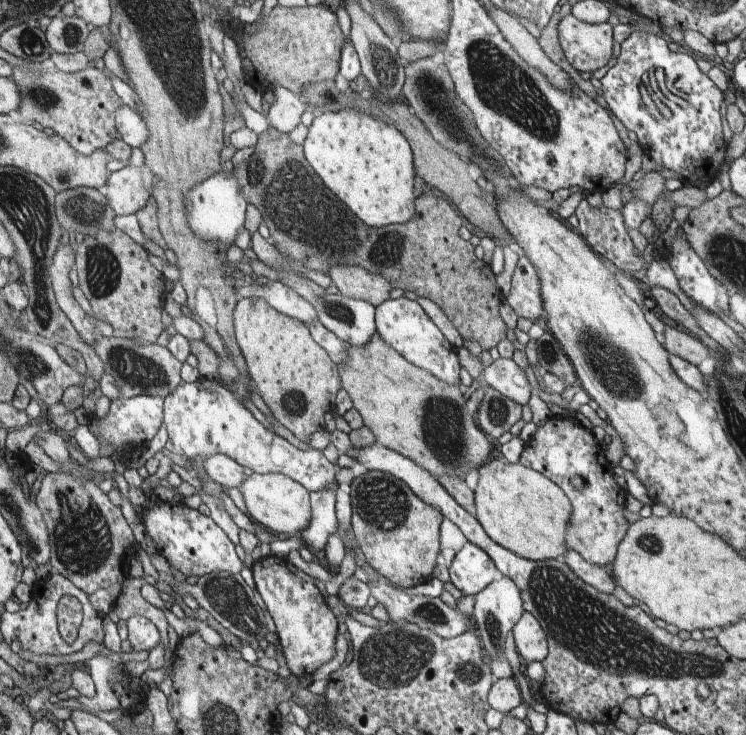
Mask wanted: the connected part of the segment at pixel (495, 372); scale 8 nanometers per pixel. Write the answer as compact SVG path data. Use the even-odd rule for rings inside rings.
M500 357L483 371L484 385L495 388L500 394L522 406L529 404L532 392L530 382L525 370L522 370L513 358Z

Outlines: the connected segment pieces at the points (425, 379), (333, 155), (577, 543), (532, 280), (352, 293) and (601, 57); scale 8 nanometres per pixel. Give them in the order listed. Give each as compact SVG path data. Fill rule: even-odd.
M377 332L366 346L349 346L347 353L349 358L339 364L343 388L353 400L353 407L362 415L363 424L374 434L376 442L413 460L434 476L460 478L474 491L480 471L495 456L493 445L477 425L479 407L475 402L480 400L467 401L460 386L450 386L450 383L439 379L428 369L417 367L388 346Z
M356 109L329 111L314 117L303 146L326 186L369 227L404 226L415 215L410 142L394 125Z
M550 416L539 426L536 435L525 443L519 463L540 471L553 480L568 495L573 505L573 516L566 533L568 550L575 550L591 563L609 567L617 556L617 548L628 533L626 494L614 480L612 463L604 458L590 429L568 416ZM571 476L584 478L584 488L572 486Z
M524 254L518 259L511 278L511 291L504 302L520 317L534 321L544 318L546 312L542 306L540 279L536 268Z
M334 266L328 274L339 295L369 302L377 307L389 299L392 286L382 275L372 274L357 266Z
M568 14L560 20L557 31L561 49L577 71L594 73L610 62L614 39L608 21L590 24Z

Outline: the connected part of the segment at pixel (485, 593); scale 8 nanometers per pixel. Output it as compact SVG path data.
M500 575L494 579L484 590L481 590L474 598L474 610L472 621L474 622L474 628L481 638L482 648L486 651L487 660L490 661L490 671L494 672L494 678L503 679L510 676L516 676L516 670L510 667L510 664L504 656L504 644L506 644L506 638L508 638L508 632L513 630L513 626L518 622L518 619L522 616L522 604L520 589L516 586L516 583L507 576Z

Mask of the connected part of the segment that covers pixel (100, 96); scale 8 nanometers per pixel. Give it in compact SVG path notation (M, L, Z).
M48 62L34 63L24 68L13 68L10 78L14 79L21 90L21 105L16 110L18 119L24 122L40 122L43 128L52 128L58 136L65 138L78 152L83 155L95 156L98 150L106 150L107 146L116 139L117 110L121 109L122 99L112 86L112 72L89 68L78 73L65 73Z

